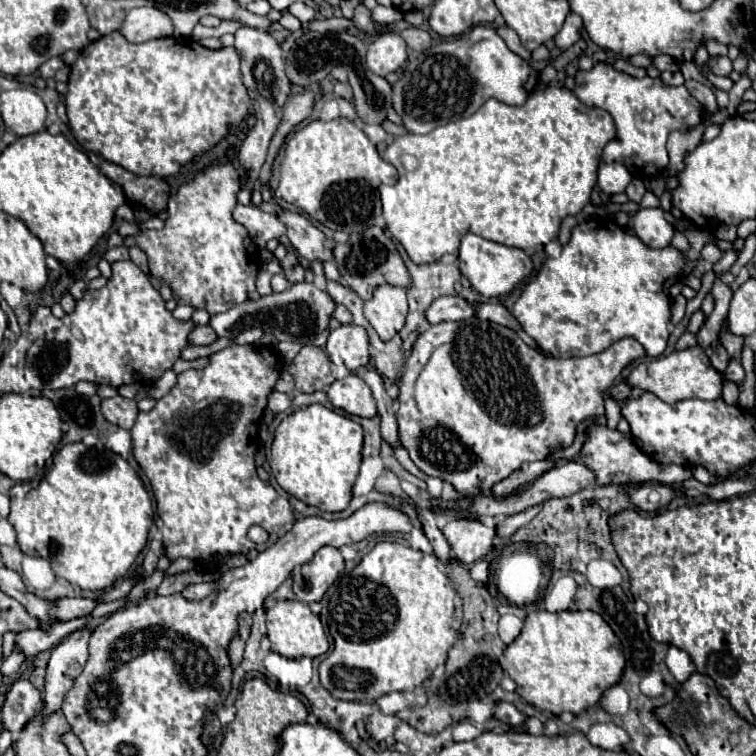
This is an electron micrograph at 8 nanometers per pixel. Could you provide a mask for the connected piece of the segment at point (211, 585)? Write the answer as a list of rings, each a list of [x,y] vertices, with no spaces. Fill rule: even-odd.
[[[207,581],[207,583],[199,583],[199,585],[185,587],[181,595],[183,595],[187,601],[201,601],[201,599],[205,599],[209,593],[213,593],[215,587],[217,587],[217,581]]]

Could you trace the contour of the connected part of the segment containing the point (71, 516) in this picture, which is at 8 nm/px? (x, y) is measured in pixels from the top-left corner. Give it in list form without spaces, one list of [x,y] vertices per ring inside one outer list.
[[[69,443],[53,457],[53,469],[39,485],[17,483],[9,491],[9,523],[17,531],[17,545],[25,555],[43,557],[51,563],[57,577],[85,591],[101,591],[125,577],[137,555],[147,543],[149,527],[153,525],[153,503],[139,473],[117,453],[103,445],[87,447],[85,443]]]

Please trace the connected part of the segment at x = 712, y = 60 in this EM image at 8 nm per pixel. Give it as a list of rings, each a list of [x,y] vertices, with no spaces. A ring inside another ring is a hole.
[[[709,57],[709,65],[711,65],[711,69],[713,69],[715,75],[729,77],[731,71],[733,71],[733,65],[731,65],[729,57]]]

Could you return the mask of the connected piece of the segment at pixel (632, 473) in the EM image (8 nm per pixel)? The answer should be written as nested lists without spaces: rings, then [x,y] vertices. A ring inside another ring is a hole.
[[[593,425],[589,429],[587,441],[581,449],[581,461],[591,467],[597,475],[599,485],[621,485],[621,483],[663,483],[673,485],[675,481],[683,481],[691,477],[691,469],[671,463],[659,465],[651,457],[639,451],[639,447],[631,441],[627,441],[617,429],[609,429],[605,425]]]

